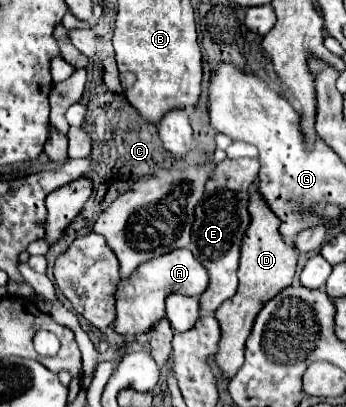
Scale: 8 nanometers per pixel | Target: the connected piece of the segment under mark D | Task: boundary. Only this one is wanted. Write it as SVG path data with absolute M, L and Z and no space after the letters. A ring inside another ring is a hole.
M254 190L250 194L250 216L252 222L244 234L242 242L242 256L240 256L240 268L238 268L238 290L234 298L226 300L216 310L216 320L220 324L220 342L218 352L214 356L218 368L222 370L222 376L226 380L232 380L238 372L238 368L244 362L244 344L250 336L250 330L254 326L254 318L264 308L268 300L272 300L278 292L282 292L286 286L290 286L296 270L298 252L294 250L294 244L284 240L278 232L280 220L278 216L264 204L262 196Z

